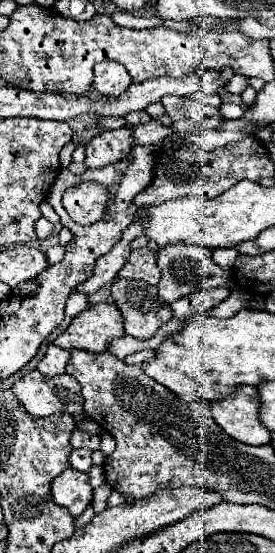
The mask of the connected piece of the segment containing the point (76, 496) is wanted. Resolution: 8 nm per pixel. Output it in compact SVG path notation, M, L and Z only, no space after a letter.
M68 468L64 470L62 474L58 474L54 480L52 480L52 498L58 506L66 506L70 510L70 514L74 518L78 518L84 508L88 506L90 498L92 498L92 486L88 484L88 474L86 472L80 472L80 470L74 470L74 468Z

